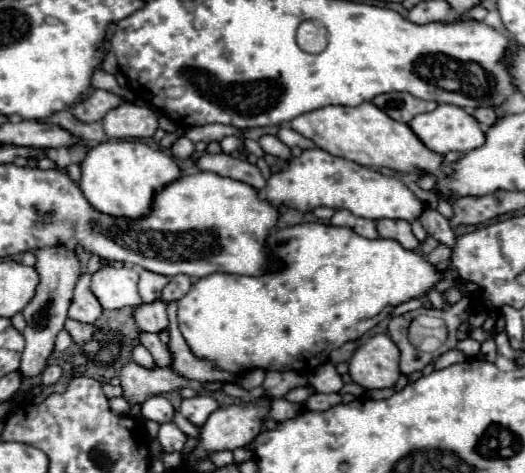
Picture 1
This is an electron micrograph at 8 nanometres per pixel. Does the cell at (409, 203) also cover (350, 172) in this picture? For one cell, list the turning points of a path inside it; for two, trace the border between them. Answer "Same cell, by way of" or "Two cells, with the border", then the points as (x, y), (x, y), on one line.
Same cell, by way of (388, 205)

